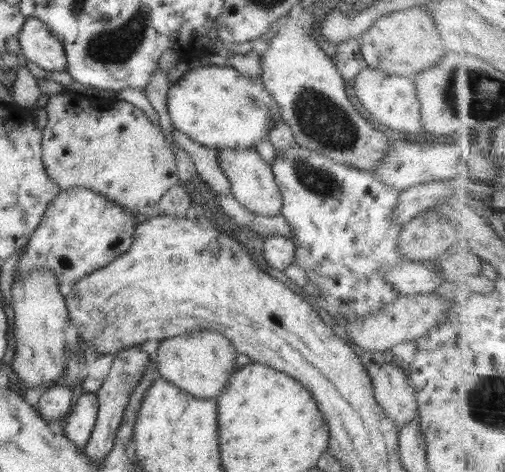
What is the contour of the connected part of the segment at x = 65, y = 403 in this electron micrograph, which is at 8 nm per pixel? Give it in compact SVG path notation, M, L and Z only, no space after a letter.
M61 382L44 391L38 402L39 415L50 425L64 419L72 408L70 388Z

